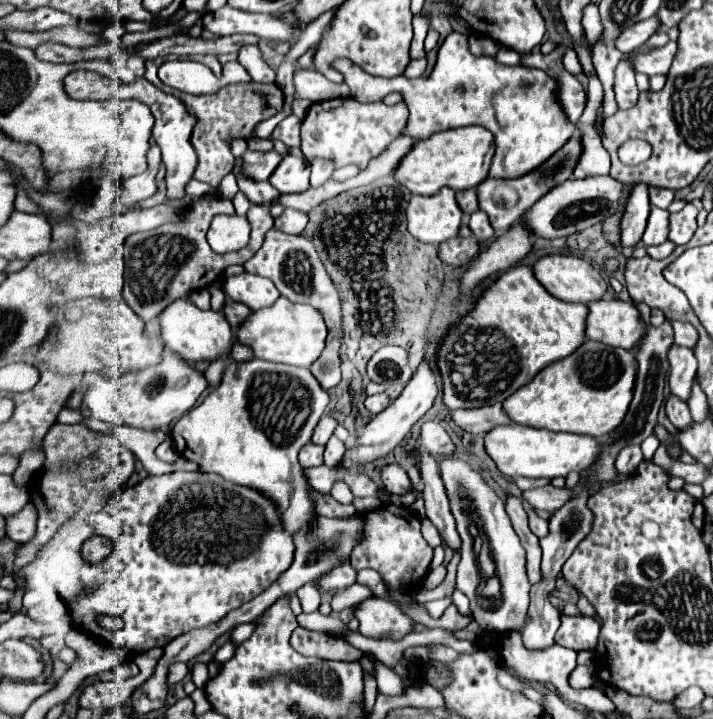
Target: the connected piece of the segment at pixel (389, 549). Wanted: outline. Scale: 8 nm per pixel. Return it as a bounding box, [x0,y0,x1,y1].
[351,504,433,592]

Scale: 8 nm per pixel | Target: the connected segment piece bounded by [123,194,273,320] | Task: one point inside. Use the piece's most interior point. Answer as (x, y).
(161, 265)

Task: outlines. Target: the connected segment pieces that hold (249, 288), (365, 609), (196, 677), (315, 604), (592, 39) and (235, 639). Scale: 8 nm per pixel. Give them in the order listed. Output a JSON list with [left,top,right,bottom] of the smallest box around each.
[[223,272,279,310],[353,596,413,638],[191,664,209,688],[297,584,322,613],[583,4,603,50],[231,621,256,647]]

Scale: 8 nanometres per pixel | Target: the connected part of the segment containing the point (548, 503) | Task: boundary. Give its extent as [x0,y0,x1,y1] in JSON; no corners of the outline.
[523,484,573,512]

